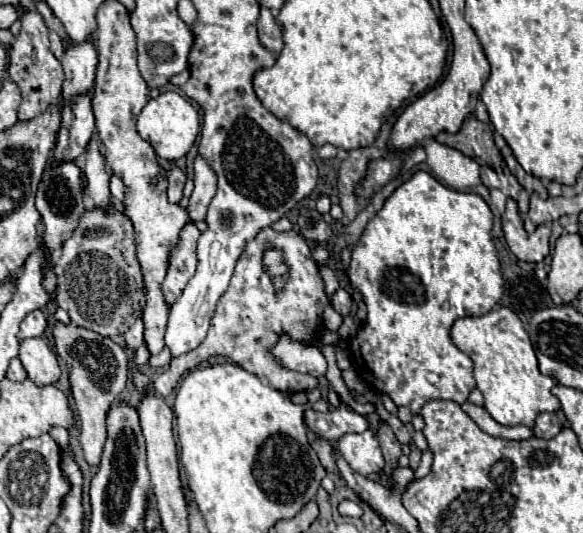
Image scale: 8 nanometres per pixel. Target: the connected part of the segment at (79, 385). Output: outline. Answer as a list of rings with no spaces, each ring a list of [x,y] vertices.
[[[58,322],[54,326],[54,342],[56,342],[56,354],[72,366],[70,372],[70,384],[72,384],[72,396],[76,400],[78,416],[80,416],[80,446],[84,452],[84,460],[90,466],[100,464],[102,448],[106,442],[106,410],[110,404],[122,394],[126,380],[128,380],[128,356],[120,344],[116,344],[110,338],[104,338],[92,330],[80,328],[80,326],[66,326]]]

